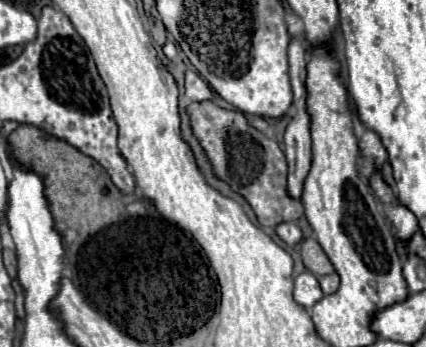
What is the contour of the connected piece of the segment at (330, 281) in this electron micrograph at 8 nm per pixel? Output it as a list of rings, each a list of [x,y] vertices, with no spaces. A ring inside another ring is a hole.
[[[333,272],[333,274],[321,276],[321,278],[319,278],[319,284],[321,284],[321,290],[323,290],[325,294],[333,294],[333,292],[339,288],[339,274]]]

